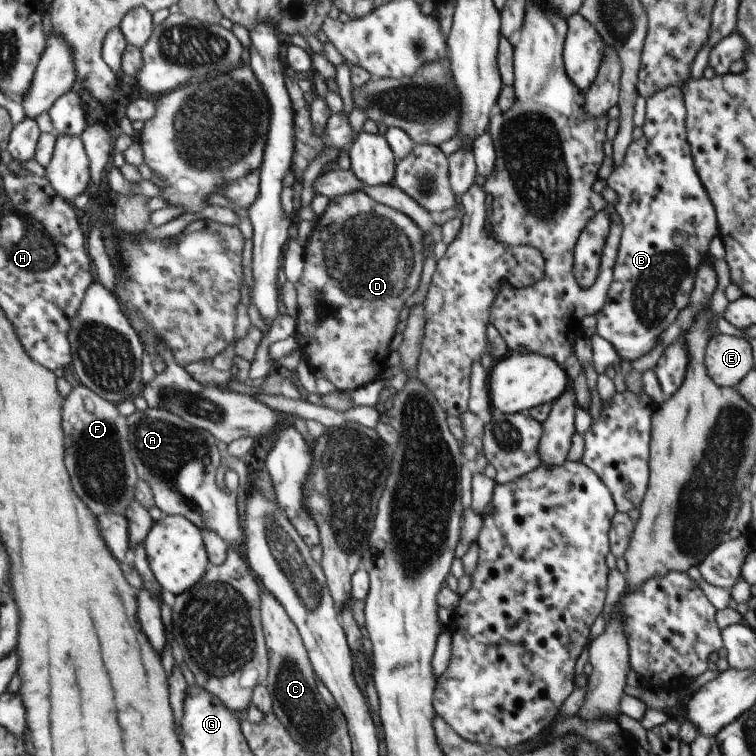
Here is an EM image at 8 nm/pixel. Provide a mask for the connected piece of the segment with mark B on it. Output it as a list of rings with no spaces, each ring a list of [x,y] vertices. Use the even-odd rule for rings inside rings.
[[[670,86],[670,88],[664,88],[664,90],[656,92],[652,98],[648,98],[648,100],[646,100],[645,122],[642,126],[642,130],[644,131],[642,138],[635,140],[630,144],[628,150],[626,150],[624,162],[615,166],[614,172],[607,178],[607,186],[612,188],[612,190],[616,192],[616,196],[618,196],[615,209],[621,216],[623,232],[621,234],[616,264],[613,268],[613,281],[608,289],[608,300],[606,301],[605,307],[602,308],[598,314],[595,314],[597,320],[596,332],[598,335],[602,336],[604,340],[608,340],[608,342],[614,346],[616,352],[620,355],[621,360],[634,362],[634,360],[637,360],[640,356],[648,354],[648,352],[657,345],[660,334],[662,334],[662,332],[678,318],[680,310],[688,306],[690,294],[692,294],[696,278],[696,272],[698,272],[698,266],[702,264],[704,258],[707,258],[710,255],[708,249],[712,238],[714,238],[714,236],[720,236],[716,209],[714,208],[714,204],[712,204],[712,200],[710,200],[710,197],[708,196],[708,191],[702,184],[694,166],[690,144],[688,144],[687,140],[686,115],[686,106],[684,104],[681,88]],[[682,234],[686,235],[686,242],[684,242],[682,246],[678,246],[678,244],[674,242],[674,237],[682,236]]]

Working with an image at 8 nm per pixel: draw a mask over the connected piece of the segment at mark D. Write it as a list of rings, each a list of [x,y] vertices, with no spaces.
[[[364,191],[330,199],[304,246],[304,270],[295,283],[298,301],[296,342],[316,379],[332,382],[338,391],[356,390],[382,378],[389,368],[390,342],[406,300],[418,290],[426,255],[424,232],[403,212],[376,202]]]

